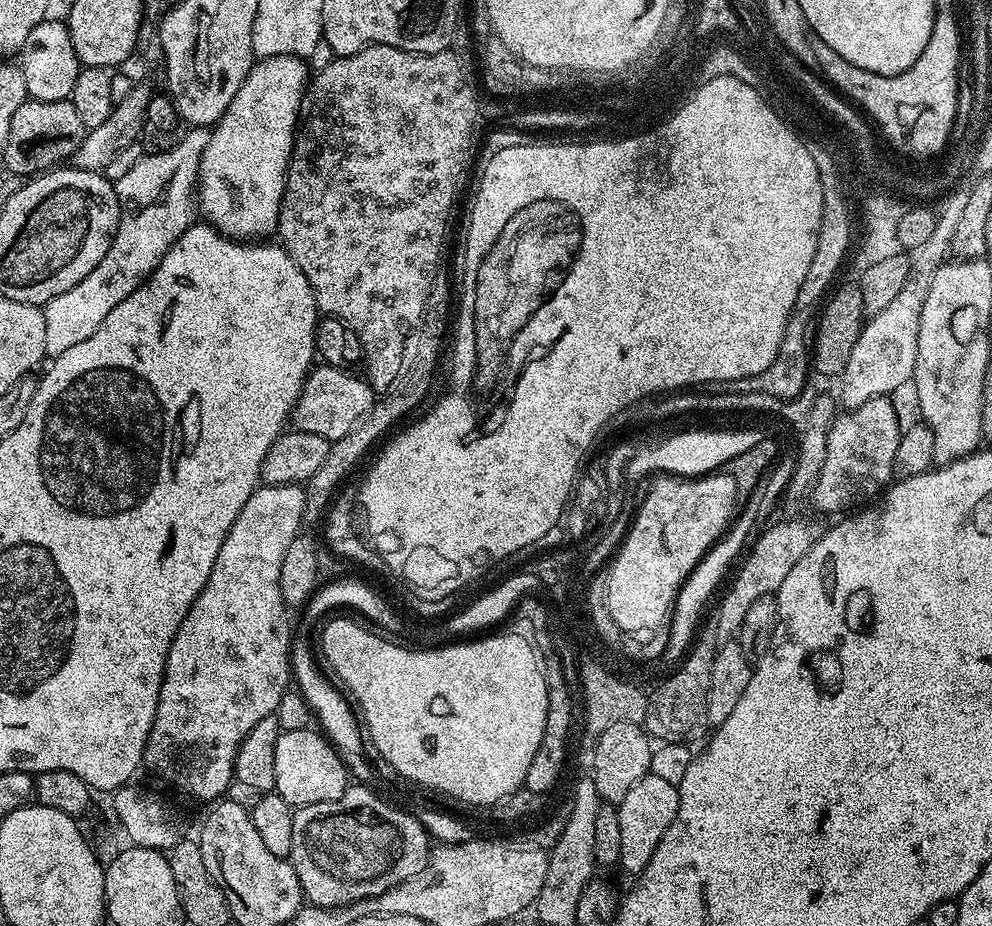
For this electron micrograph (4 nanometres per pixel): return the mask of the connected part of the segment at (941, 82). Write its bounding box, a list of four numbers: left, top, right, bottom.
[874,11,957,158]

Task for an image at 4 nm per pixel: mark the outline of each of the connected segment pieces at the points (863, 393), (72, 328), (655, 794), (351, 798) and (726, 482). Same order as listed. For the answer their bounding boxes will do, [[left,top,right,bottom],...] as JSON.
[[838,190,966,410],[42,127,209,357],[618,775,680,874],[292,786,430,908],[606,471,737,630]]

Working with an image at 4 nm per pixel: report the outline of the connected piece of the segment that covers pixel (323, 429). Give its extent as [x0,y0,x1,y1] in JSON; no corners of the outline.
[294,363,374,441]

